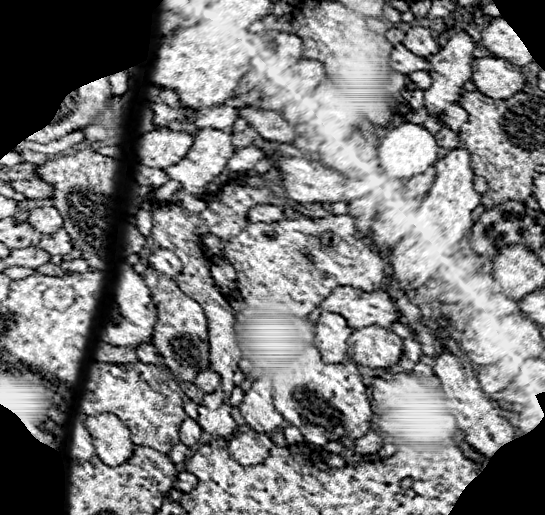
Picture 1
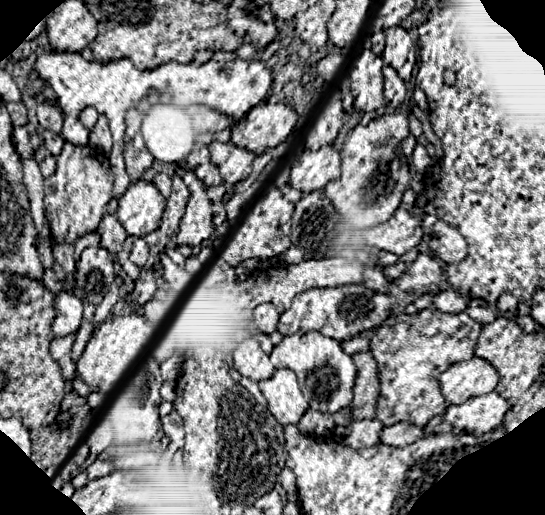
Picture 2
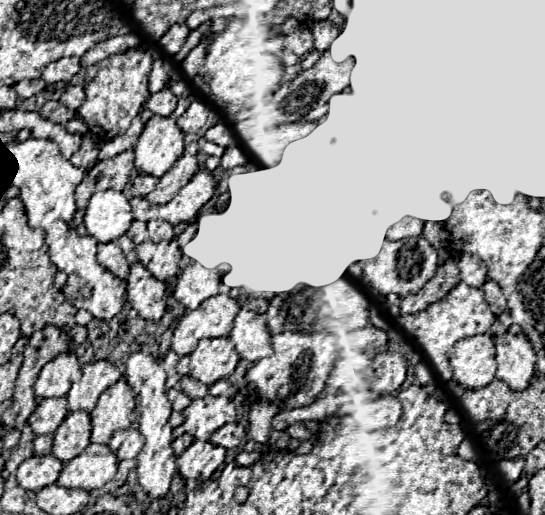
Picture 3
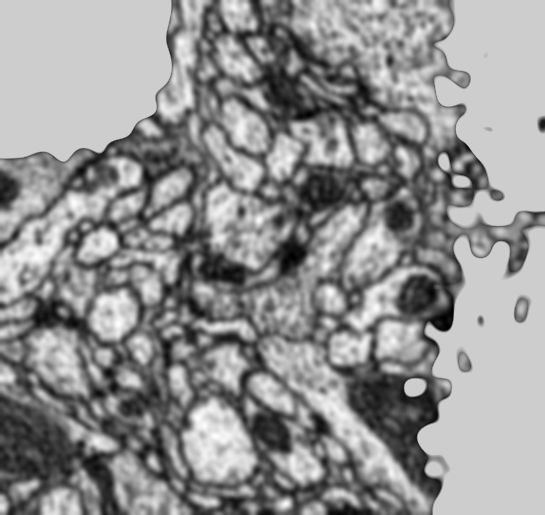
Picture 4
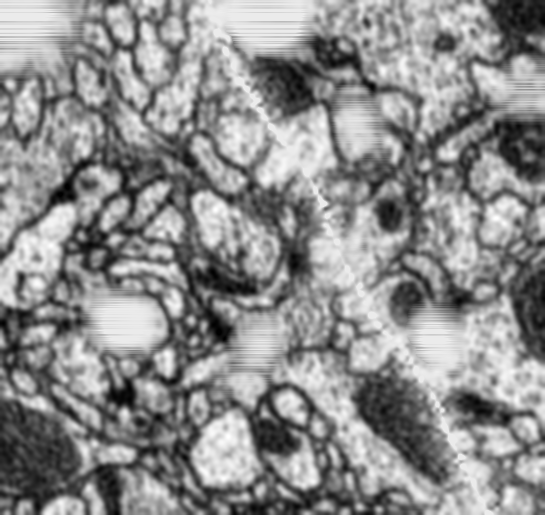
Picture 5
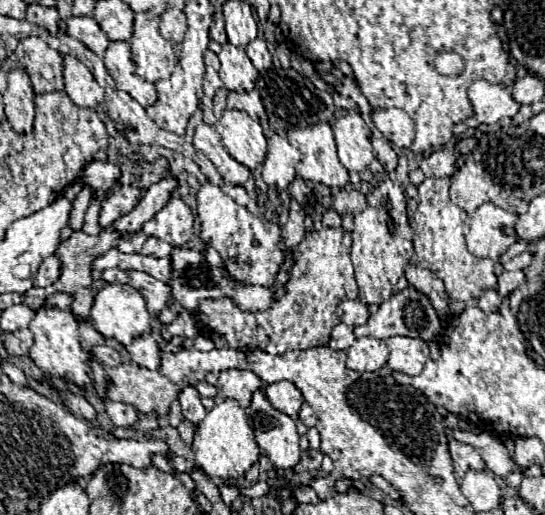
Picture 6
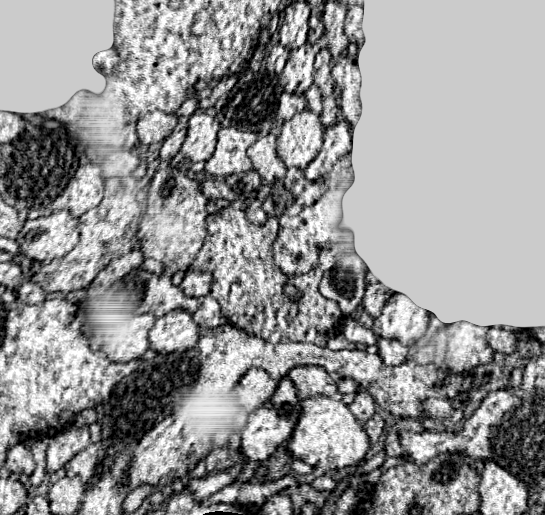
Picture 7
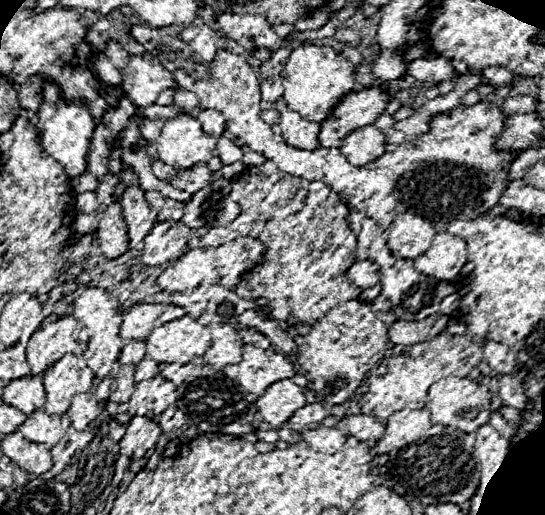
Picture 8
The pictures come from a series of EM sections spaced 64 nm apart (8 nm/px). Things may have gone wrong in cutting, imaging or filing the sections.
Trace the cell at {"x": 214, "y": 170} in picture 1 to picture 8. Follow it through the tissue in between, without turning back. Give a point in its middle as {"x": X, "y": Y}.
{"x": 298, "y": 132}

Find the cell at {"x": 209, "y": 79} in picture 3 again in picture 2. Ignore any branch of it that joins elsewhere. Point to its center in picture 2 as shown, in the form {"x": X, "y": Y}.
{"x": 116, "y": 357}

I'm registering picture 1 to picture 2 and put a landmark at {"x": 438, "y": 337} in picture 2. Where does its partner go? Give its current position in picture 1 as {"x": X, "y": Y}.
{"x": 155, "y": 415}

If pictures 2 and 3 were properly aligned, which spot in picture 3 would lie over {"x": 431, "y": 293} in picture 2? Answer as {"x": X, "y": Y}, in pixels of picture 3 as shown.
{"x": 412, "y": 367}

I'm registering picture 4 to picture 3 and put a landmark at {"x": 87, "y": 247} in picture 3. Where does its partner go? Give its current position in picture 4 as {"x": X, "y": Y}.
{"x": 93, "y": 212}

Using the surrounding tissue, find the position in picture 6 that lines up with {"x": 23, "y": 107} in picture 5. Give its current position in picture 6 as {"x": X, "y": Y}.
{"x": 13, "y": 103}

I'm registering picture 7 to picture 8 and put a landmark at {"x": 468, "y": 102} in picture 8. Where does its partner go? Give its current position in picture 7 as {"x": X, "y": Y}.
{"x": 175, "y": 475}

